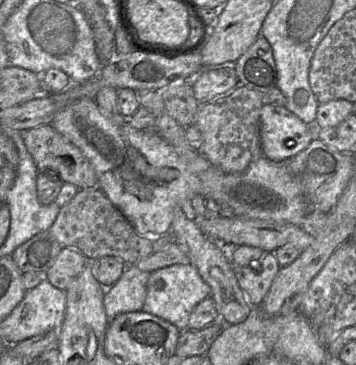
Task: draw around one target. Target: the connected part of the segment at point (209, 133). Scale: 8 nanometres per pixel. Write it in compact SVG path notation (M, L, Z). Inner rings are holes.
M243 85L213 101L199 104L194 125L203 137L199 151L210 163L225 173L241 173L262 156L260 142L260 111L264 96Z

